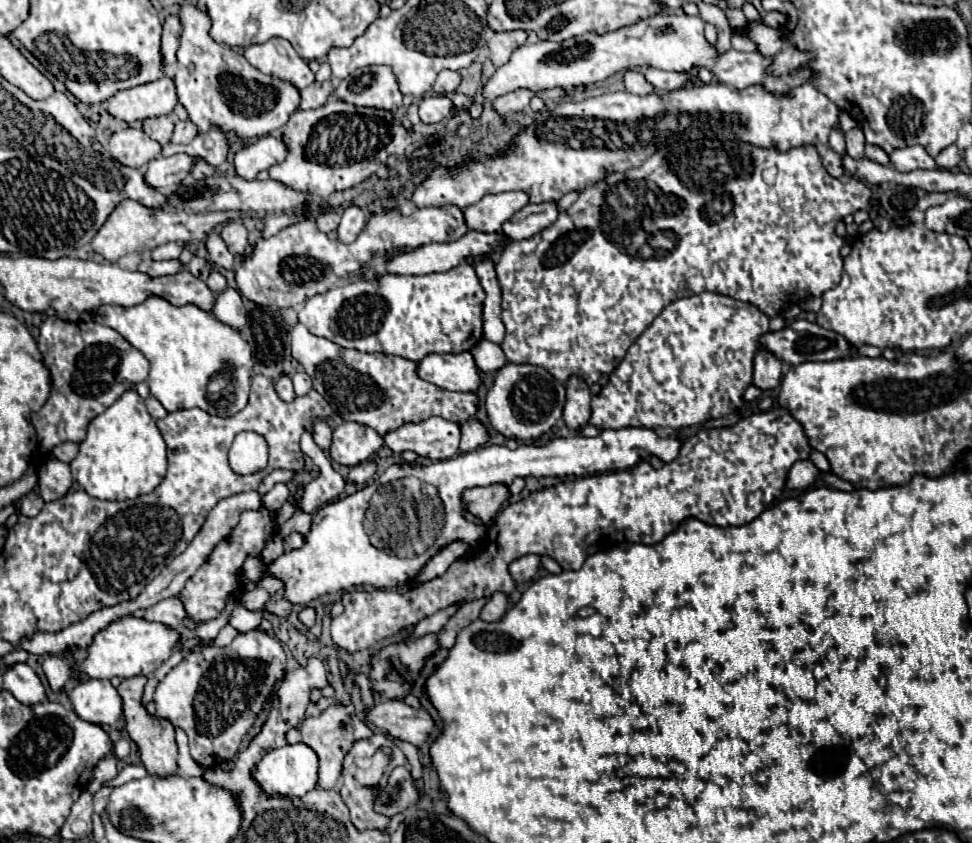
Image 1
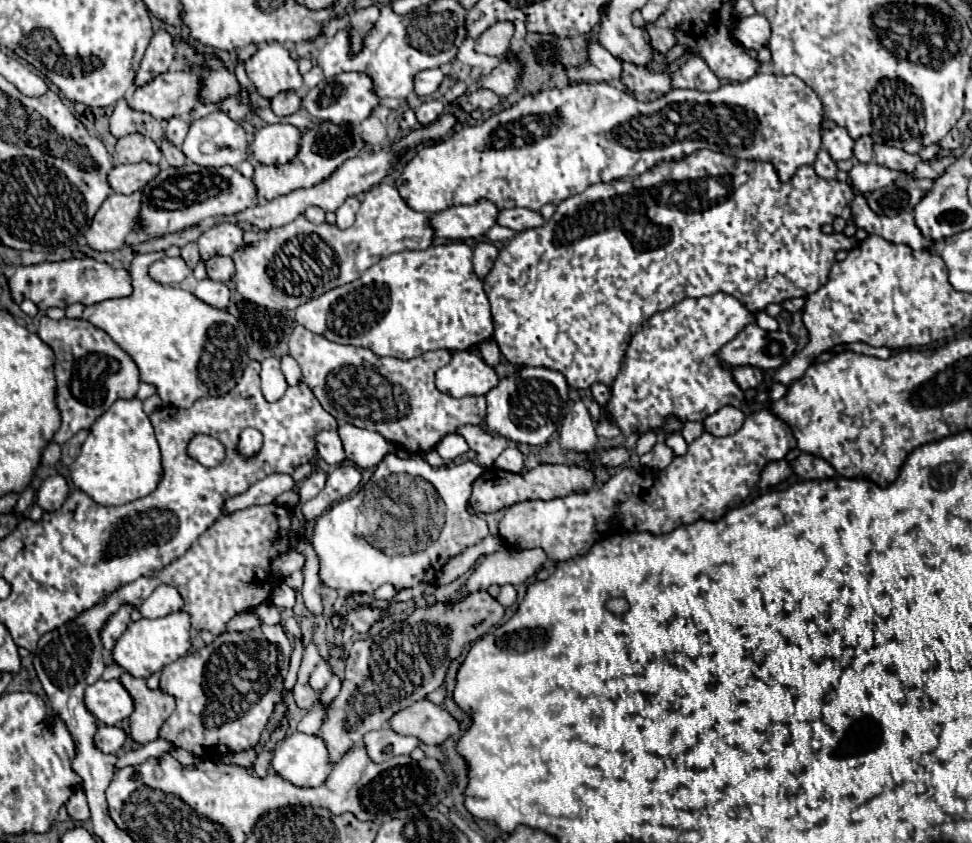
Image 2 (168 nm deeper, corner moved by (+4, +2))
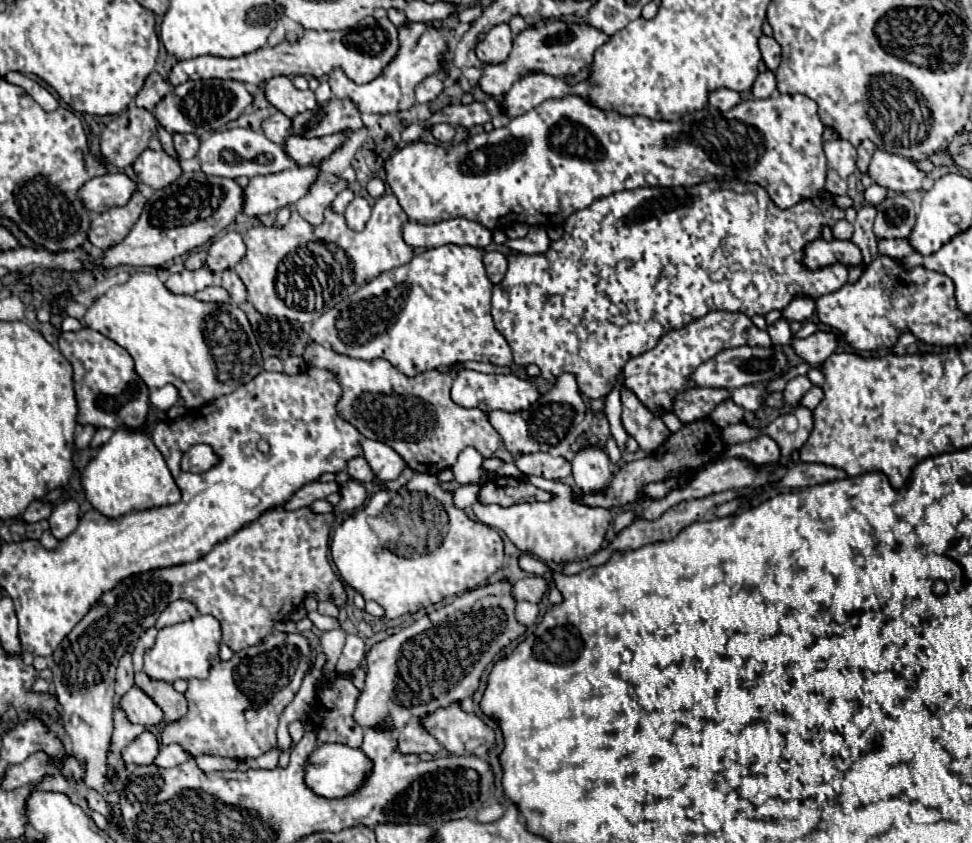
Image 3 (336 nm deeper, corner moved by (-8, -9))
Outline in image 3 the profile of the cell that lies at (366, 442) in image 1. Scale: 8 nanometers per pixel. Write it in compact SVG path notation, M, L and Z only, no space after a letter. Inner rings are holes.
M362 439L362 449L364 449L366 461L370 463L370 467L374 469L374 475L380 481L396 479L402 473L402 469L406 467L404 459L392 447L388 447L380 441Z

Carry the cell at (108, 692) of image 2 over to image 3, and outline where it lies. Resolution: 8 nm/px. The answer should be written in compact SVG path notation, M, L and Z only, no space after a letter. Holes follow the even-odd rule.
M138 687L130 689L130 693L126 693L126 697L122 697L122 709L126 711L126 715L132 723L140 723L146 727L158 725L164 719L162 709Z

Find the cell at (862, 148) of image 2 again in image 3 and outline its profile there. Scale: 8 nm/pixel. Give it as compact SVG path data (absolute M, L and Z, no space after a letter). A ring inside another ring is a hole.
M862 141L858 147L858 159L856 159L856 167L858 167L858 171L866 171L868 169L868 165L870 165L870 157L872 157L872 153L874 153L874 143L872 141Z

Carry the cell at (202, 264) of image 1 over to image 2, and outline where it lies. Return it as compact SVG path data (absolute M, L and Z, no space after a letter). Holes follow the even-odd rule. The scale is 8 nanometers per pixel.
M186 244L186 246L182 248L182 254L180 254L180 256L184 258L184 262L186 262L190 268L196 268L196 264L200 262L200 254L198 254L196 244Z

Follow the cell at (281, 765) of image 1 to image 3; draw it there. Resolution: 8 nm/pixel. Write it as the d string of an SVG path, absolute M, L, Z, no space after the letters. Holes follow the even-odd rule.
M326 743L322 747L316 747L314 753L310 755L310 769L306 769L306 783L310 785L310 789L314 789L314 793L322 797L340 799L356 793L362 787L364 779L370 775L372 767L374 763L360 749L352 749L340 743Z

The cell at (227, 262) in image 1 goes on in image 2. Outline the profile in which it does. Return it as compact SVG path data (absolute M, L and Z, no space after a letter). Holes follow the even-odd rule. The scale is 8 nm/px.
M212 256L206 260L206 270L210 280L230 280L234 274L234 262L230 256Z

